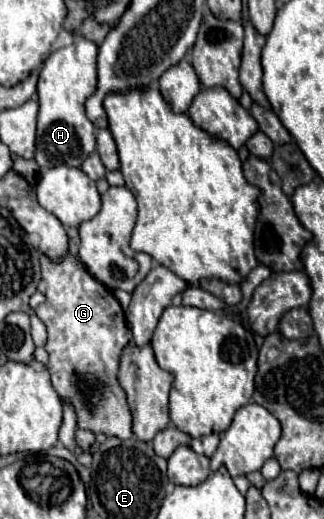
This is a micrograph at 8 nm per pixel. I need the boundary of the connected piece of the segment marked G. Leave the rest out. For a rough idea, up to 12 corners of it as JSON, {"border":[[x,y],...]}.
{"border":[[42,256],[36,316],[78,428],[130,438],[120,302]]}

